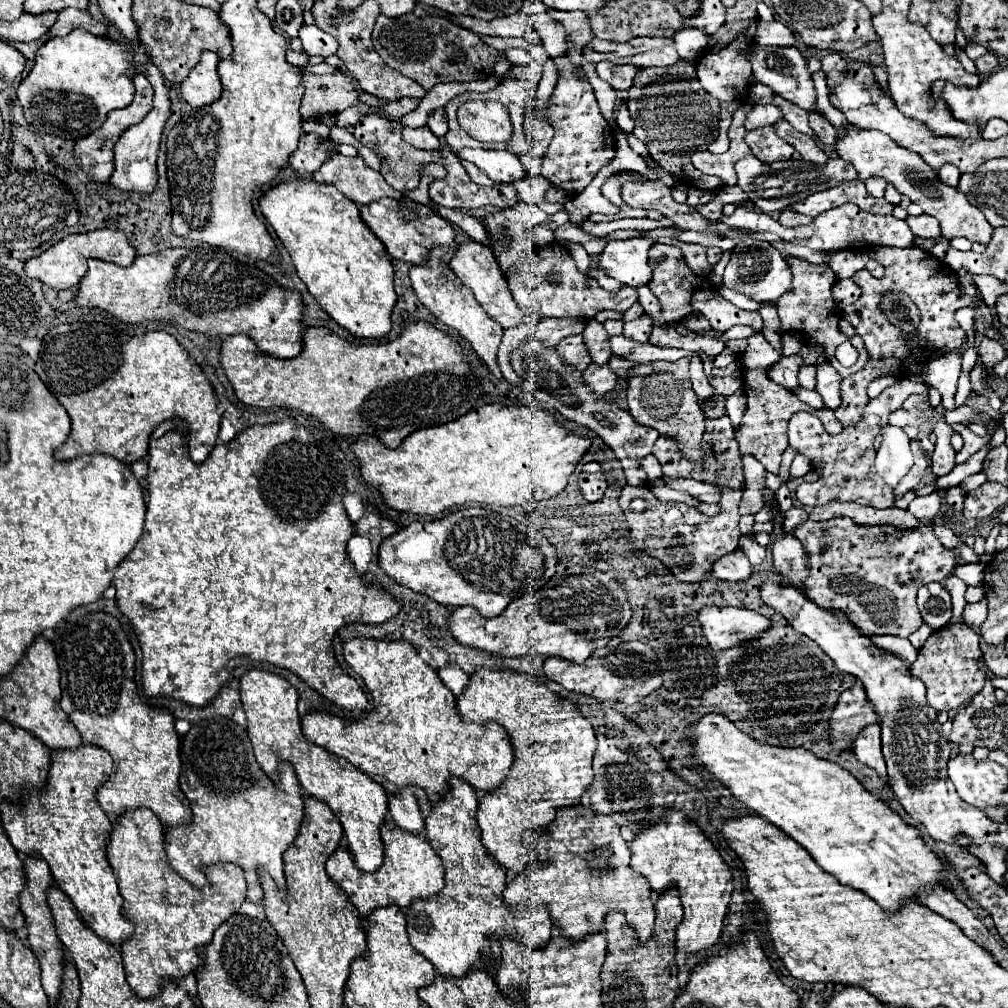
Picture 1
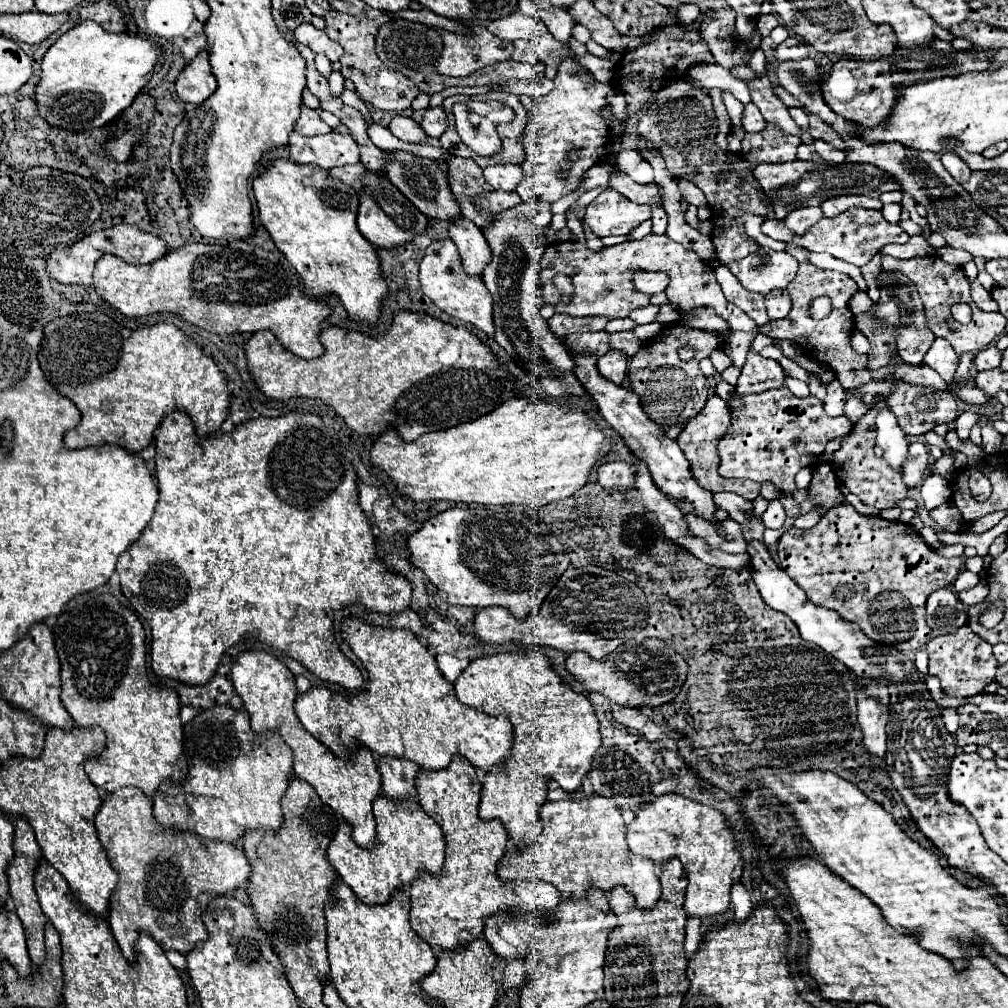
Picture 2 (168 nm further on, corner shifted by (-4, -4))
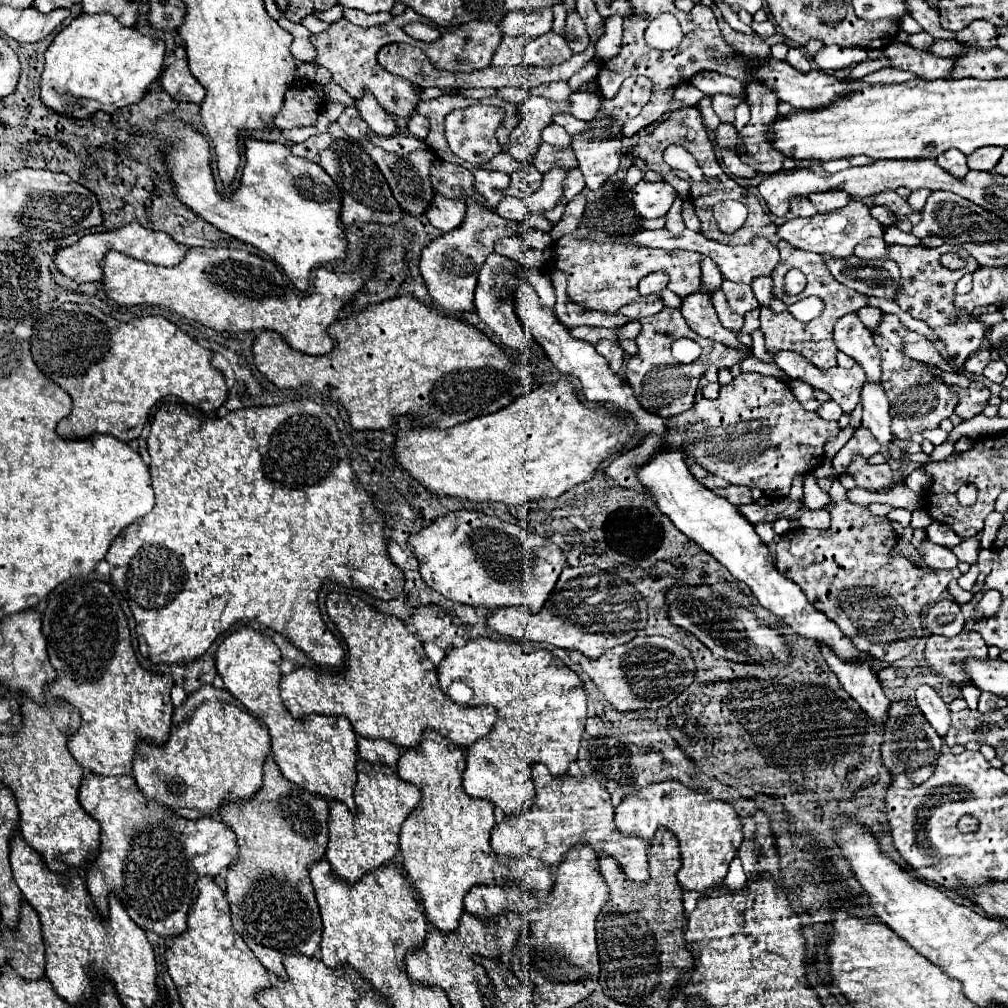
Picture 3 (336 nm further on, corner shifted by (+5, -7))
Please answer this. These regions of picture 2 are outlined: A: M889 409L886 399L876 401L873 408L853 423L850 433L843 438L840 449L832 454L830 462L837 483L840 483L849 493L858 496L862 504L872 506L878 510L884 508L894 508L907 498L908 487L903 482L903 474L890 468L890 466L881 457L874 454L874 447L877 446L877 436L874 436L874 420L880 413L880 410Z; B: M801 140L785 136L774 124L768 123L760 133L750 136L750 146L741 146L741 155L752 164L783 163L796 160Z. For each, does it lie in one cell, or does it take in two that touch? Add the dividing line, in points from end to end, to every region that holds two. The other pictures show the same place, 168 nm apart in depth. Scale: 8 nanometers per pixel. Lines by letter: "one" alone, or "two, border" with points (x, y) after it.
A: one
B: one

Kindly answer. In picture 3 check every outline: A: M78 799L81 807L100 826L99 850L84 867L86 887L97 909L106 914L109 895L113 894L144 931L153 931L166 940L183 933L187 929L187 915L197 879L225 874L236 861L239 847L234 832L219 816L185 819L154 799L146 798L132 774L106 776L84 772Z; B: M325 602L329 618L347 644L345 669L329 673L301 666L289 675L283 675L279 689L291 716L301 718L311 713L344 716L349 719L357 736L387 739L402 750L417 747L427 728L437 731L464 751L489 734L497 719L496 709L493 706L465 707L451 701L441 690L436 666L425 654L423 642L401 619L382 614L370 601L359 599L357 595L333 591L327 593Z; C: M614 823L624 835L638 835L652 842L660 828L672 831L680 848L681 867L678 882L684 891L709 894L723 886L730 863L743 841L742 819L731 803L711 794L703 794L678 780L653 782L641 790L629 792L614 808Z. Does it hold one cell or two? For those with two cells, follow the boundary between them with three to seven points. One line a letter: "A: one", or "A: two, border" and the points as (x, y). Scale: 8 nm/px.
A: one
B: one
C: one

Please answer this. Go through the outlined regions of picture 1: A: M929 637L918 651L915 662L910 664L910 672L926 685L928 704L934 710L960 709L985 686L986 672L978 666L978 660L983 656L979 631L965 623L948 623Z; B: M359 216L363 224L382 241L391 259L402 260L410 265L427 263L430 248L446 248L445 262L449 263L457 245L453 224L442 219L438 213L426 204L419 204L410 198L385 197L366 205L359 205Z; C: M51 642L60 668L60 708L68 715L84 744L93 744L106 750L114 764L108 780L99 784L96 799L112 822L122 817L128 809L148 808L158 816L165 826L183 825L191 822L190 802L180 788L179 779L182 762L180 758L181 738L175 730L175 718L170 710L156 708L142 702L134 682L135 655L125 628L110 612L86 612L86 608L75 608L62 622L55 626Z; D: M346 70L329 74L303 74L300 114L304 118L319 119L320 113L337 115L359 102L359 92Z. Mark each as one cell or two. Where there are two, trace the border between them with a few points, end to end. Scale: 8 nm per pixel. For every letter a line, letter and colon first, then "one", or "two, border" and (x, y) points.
A: one
B: one
C: one
D: one

